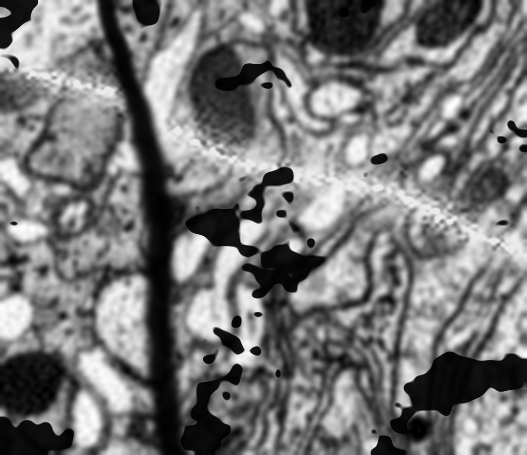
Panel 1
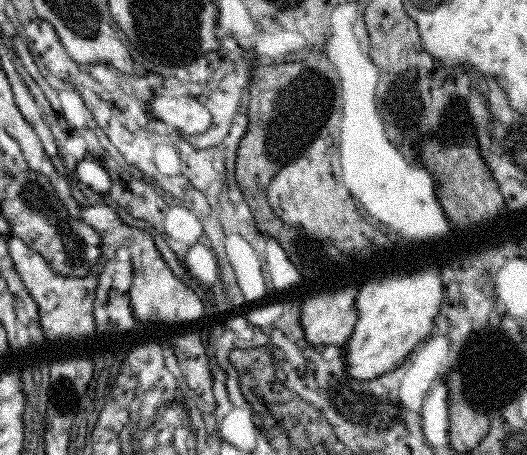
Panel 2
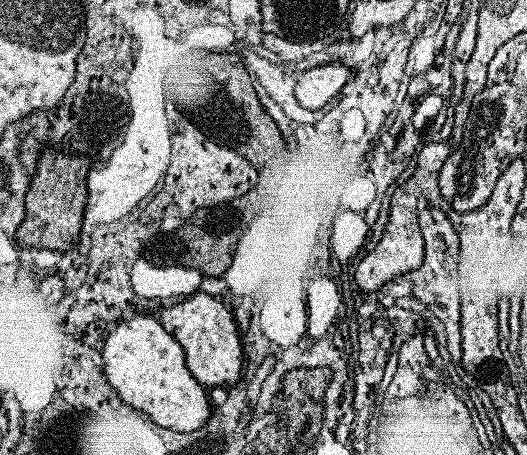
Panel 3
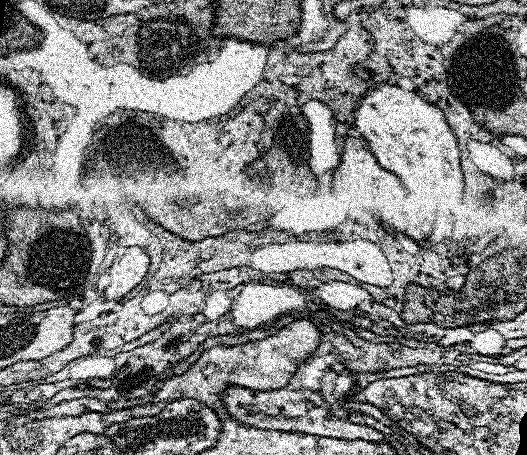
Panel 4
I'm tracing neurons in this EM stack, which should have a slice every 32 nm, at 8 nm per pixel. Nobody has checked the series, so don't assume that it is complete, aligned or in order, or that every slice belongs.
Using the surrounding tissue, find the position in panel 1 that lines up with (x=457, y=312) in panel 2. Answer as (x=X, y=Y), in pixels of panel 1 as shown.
(x=76, y=338)

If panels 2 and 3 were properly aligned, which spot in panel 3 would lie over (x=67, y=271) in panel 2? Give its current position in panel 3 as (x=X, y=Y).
(x=474, y=199)

